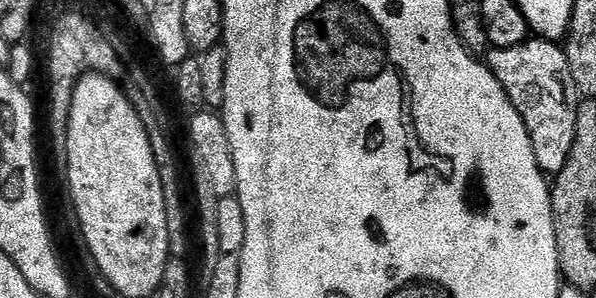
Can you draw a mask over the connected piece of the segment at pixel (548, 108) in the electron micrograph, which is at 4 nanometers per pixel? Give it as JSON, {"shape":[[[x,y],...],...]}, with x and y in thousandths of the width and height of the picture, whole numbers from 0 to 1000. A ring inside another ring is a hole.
{"shape":[[[891,124],[859,164],[827,161],[819,185],[819,221],[886,433],[904,567],[923,594],[940,584],[953,540],[953,513],[960,513],[960,473],[966,473],[966,393],[973,342],[948,168],[935,141]]]}

